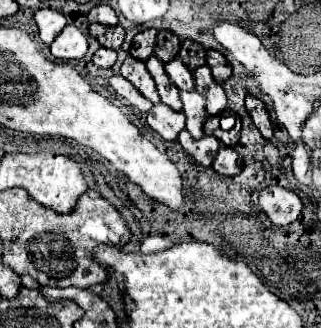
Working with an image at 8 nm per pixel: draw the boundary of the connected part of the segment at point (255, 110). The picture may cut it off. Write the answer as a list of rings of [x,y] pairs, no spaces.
[[[247,95],[245,99],[245,105],[247,105],[247,111],[255,123],[255,127],[261,131],[261,135],[265,139],[273,137],[273,127],[271,127],[271,121],[269,121],[269,111],[265,107],[265,103],[253,95]]]

